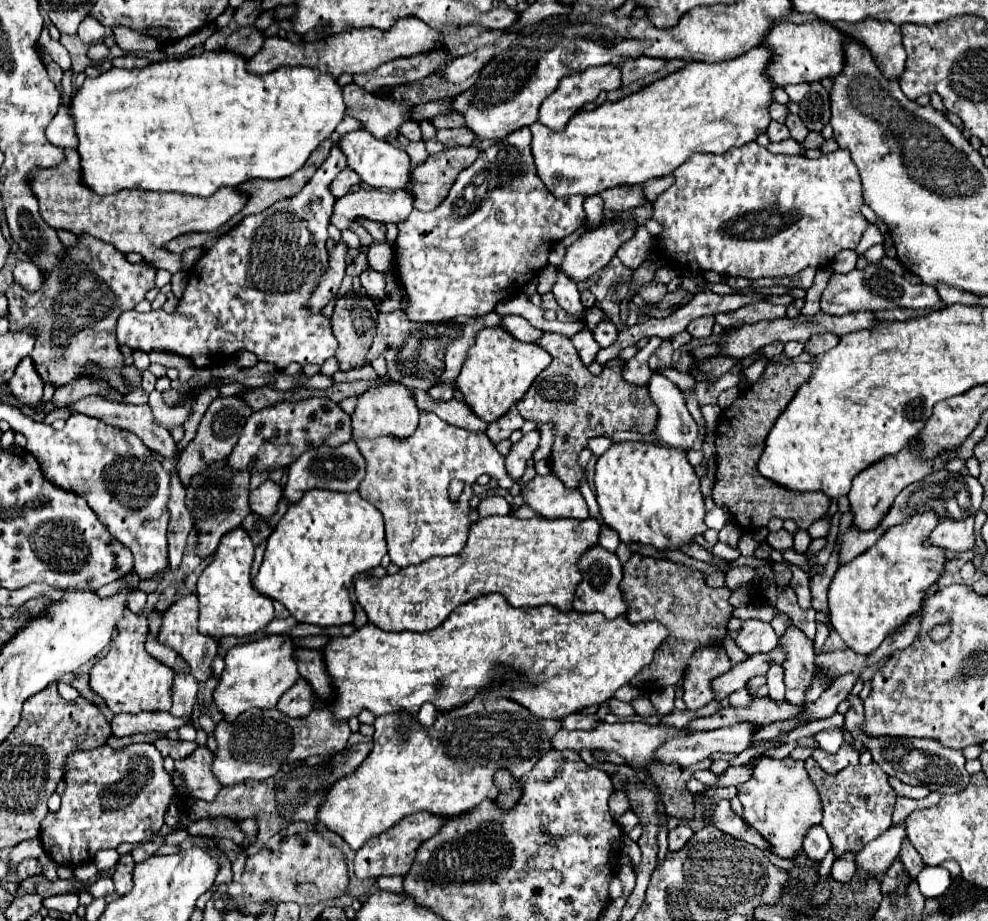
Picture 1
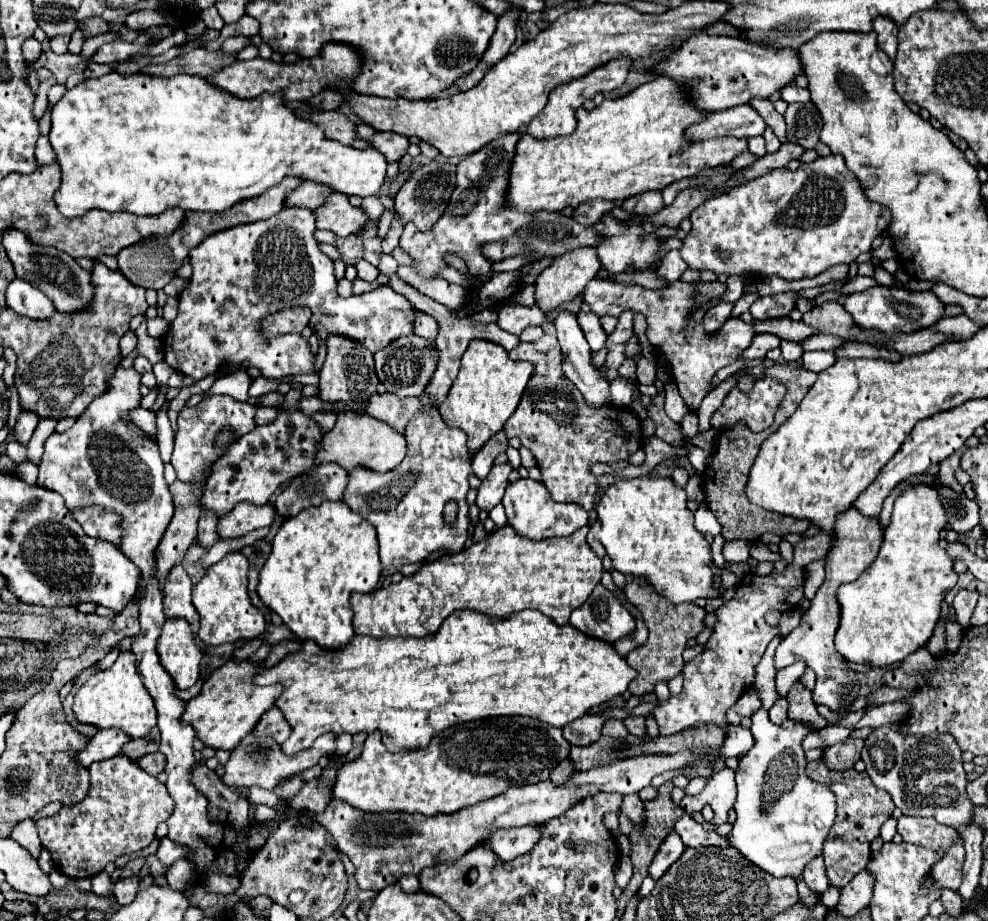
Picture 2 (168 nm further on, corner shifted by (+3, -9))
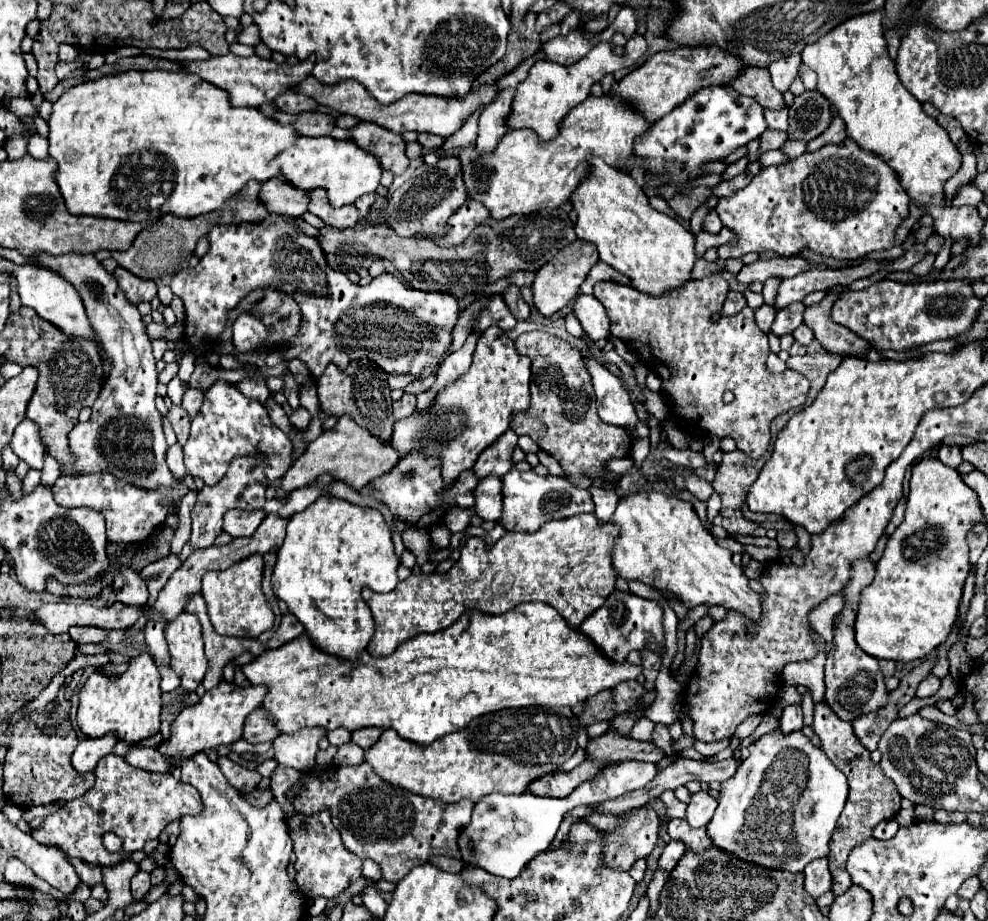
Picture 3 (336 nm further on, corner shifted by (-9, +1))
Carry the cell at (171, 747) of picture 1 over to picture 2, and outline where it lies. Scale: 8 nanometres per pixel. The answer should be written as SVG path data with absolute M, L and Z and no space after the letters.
M148 753L148 755L144 755L144 757L138 759L138 765L144 767L144 771L148 771L150 775L158 775L160 771L164 771L166 759L160 753Z

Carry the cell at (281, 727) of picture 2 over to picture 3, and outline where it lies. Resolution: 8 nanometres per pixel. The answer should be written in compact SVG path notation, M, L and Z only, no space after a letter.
M254 709L246 723L244 723L244 731L242 731L242 739L256 745L256 743L266 743L276 739L276 735L280 735L280 731L274 727L272 721L268 721L264 717L264 713L260 709Z

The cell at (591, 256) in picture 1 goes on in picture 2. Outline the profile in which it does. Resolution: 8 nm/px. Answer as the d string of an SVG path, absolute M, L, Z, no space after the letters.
M596 247L576 249L576 251L568 251L560 257L556 257L554 263L550 267L546 267L534 283L536 285L536 305L548 313L548 311L560 307L562 303L572 301L576 295L580 295L584 291L588 281L598 275L598 271L600 271L600 259L596 259Z

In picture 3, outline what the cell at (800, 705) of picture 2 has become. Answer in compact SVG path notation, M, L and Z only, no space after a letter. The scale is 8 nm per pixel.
M824 701L814 707L812 729L820 737L822 751L846 775L848 787L850 787L846 807L840 813L840 819L838 819L838 825L836 825L836 833L832 833L832 845L830 845L830 853L828 853L828 865L830 865L830 873L832 873L832 893L842 895L852 885L852 881L848 877L848 871L846 871L848 853L858 843L872 837L870 831L872 831L874 825L878 825L880 821L896 817L896 813L900 811L902 797L900 797L896 785L892 785L892 781L888 781L888 777L884 777L880 765L872 763L870 751L864 749L864 745L860 745L858 737L854 735L852 725L846 723L846 721L840 721L836 717L836 713L832 713L832 709Z

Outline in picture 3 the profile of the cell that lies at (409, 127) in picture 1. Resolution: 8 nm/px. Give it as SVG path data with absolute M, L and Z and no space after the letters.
M358 123L350 131L350 141L360 145L360 149L372 153L380 159L380 167L394 175L402 175L408 167L408 157L404 155L406 143L398 133L392 133L374 123Z

